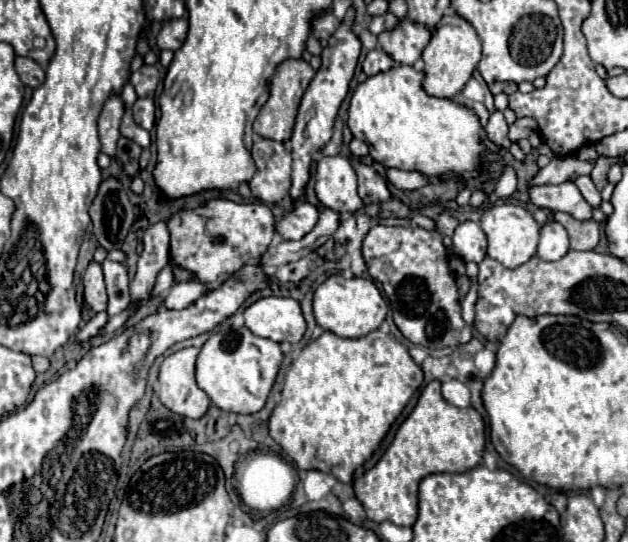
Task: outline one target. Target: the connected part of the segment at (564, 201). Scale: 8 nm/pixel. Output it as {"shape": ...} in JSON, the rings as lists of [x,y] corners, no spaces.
{"shape":[[[567,181],[561,185],[541,185],[529,189],[529,199],[537,207],[547,207],[551,211],[571,213],[575,219],[591,219],[591,205],[583,199],[575,183]]]}

